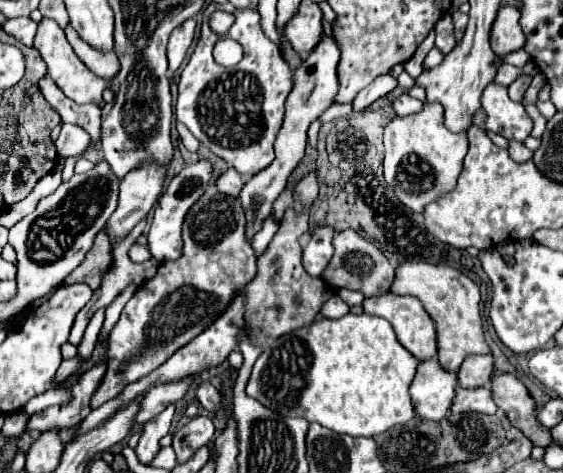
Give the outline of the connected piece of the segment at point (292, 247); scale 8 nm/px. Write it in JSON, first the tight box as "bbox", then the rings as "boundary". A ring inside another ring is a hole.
{"bbox":[243,175,335,347],"boundary":[[[307,175],[301,185],[297,185],[297,197],[305,201],[305,213],[301,217],[285,217],[285,225],[275,233],[273,241],[269,243],[267,251],[257,259],[257,275],[249,285],[245,285],[245,325],[243,331],[247,331],[249,343],[255,347],[265,345],[269,339],[277,339],[285,333],[291,333],[293,329],[311,325],[315,315],[319,313],[321,305],[335,293],[329,285],[323,287],[323,279],[309,277],[301,265],[301,243],[299,237],[307,233],[307,219],[309,219],[309,207],[317,199],[319,185],[315,175]]]}

